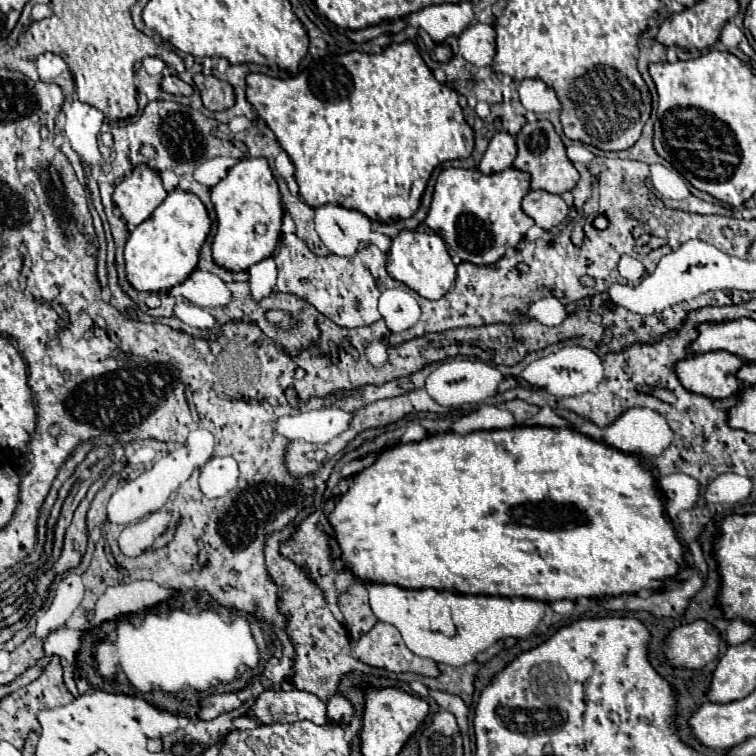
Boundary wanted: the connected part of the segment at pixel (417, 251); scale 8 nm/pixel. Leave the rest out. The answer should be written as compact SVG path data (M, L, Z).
M400 231L392 239L392 249L388 251L388 273L390 277L406 283L418 295L426 299L440 299L450 291L456 281L456 265L448 255L446 243L436 233L424 231Z

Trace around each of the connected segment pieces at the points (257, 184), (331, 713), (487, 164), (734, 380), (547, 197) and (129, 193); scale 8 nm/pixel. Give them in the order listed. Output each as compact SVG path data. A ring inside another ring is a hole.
M264 157L258 159L242 159L238 161L228 175L210 189L210 199L216 211L216 235L212 241L212 259L216 261L216 265L220 265L226 271L246 271L250 265L260 263L262 259L268 259L274 255L274 249L278 245L280 239L280 225L282 225L282 201L280 201L280 191L278 191L278 183L268 167L268 161ZM256 223L264 223L266 225L266 233L258 235L254 231Z
M334 695L328 701L328 717L334 719L336 723L348 723L352 719L352 715L354 715L354 707L346 697Z
M502 131L492 137L492 141L478 165L478 171L484 175L500 173L504 169L510 169L514 159L516 159L516 141L510 133Z
M712 351L702 355L690 355L676 365L676 373L682 385L712 399L728 399L742 391L742 381L736 377L748 361L728 351Z
M530 191L522 199L522 209L534 223L546 231L560 227L570 217L570 207L564 203L560 195L546 193L546 191Z
M138 165L130 177L116 185L112 201L120 209L122 217L130 225L140 225L146 221L154 209L166 199L158 171Z

